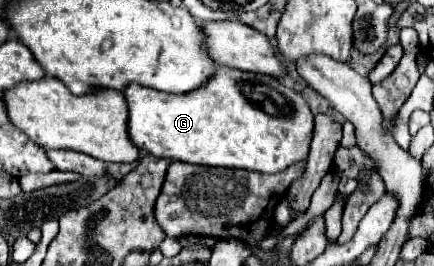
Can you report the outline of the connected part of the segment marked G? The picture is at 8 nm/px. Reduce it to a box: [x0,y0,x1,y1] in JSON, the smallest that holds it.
[122,66,314,174]

